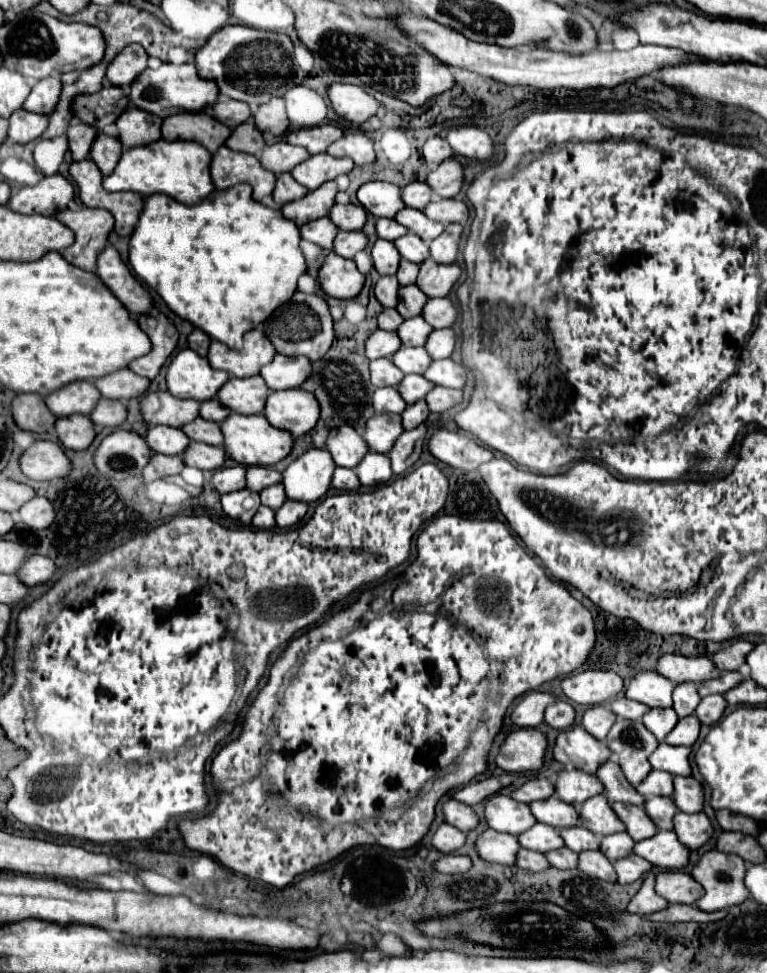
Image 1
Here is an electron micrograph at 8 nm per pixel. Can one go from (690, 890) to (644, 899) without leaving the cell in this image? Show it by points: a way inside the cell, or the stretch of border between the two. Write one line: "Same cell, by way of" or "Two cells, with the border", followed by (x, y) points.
Two cells, with the border (656, 875), (654, 885), (655, 892), (659, 896), (665, 898), (665, 900), (667, 900), (668, 903)

